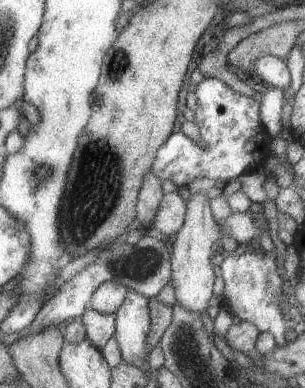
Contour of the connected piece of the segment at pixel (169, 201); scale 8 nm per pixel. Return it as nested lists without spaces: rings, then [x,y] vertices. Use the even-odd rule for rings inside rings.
[[[165,194],[161,208],[151,222],[155,230],[159,230],[167,240],[173,240],[177,232],[183,230],[185,226],[185,212],[187,212],[187,202],[181,198],[181,194]]]

